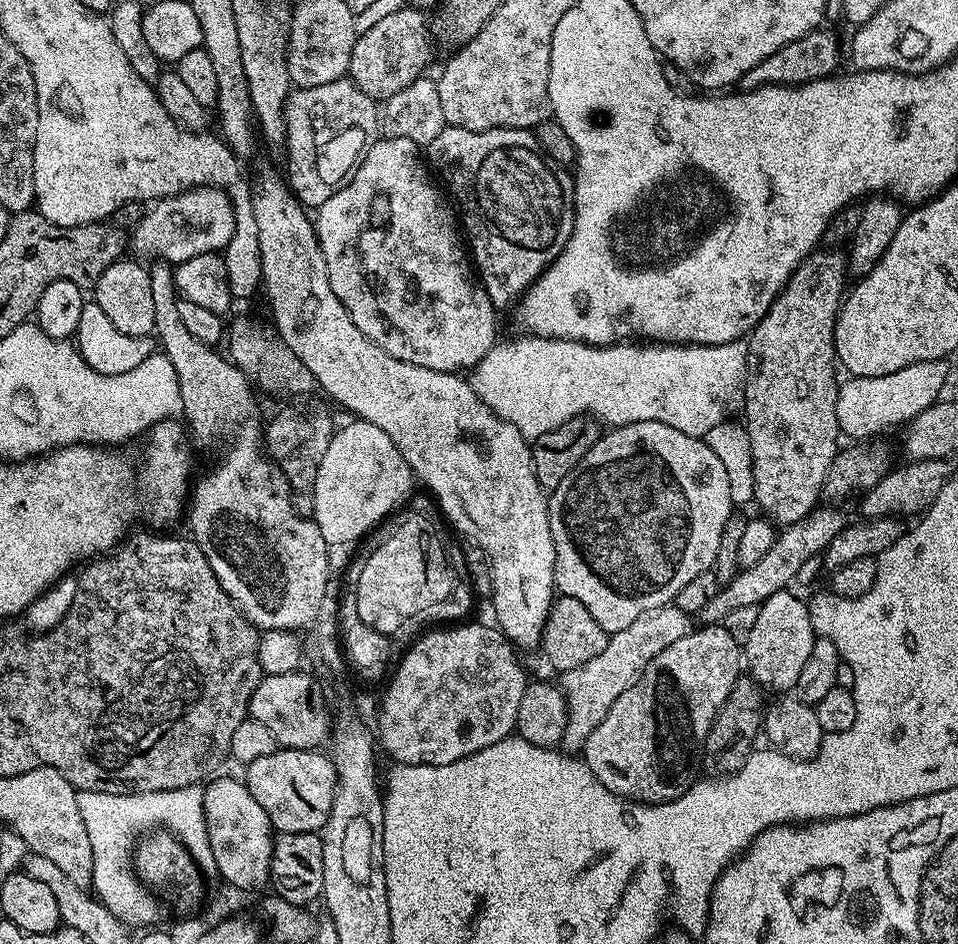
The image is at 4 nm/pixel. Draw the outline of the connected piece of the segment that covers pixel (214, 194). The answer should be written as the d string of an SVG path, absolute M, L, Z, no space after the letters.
M211 186L187 188L185 192L180 192L177 196L165 196L163 200L157 200L149 207L146 216L131 229L130 248L131 251L137 252L133 252L137 257L156 256L152 258L159 258L161 261L175 266L190 258L198 258L198 254L219 253L221 250L227 249L235 229L236 215L227 192Z

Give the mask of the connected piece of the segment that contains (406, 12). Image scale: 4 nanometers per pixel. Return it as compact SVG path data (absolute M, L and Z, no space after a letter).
M406 6L382 18L382 22L374 22L374 26L363 29L357 35L354 54L350 54L348 76L371 100L389 100L398 94L398 90L406 90L406 86L427 73L424 71L432 60L432 44L434 37L429 17L424 17L412 6Z

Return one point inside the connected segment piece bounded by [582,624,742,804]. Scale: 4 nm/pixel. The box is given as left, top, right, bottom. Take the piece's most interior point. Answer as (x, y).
(649, 748)

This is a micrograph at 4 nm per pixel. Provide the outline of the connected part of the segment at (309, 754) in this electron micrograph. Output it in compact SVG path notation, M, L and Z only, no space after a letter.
M277 747L274 754L266 754L266 758L254 758L246 766L248 772L242 776L243 783L247 784L250 794L254 794L254 802L266 810L273 829L281 832L314 832L319 833L326 826L330 818L330 806L334 802L336 793L336 768L332 764L331 755L313 749L294 749Z

